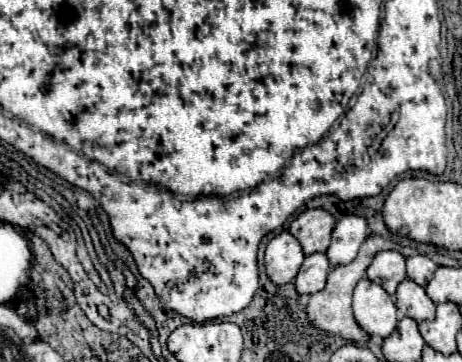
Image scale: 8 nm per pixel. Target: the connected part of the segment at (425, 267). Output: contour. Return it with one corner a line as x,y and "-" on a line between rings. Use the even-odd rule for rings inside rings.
425,255
407,257
407,279
415,281
421,287
425,287
431,281
435,269
437,269
437,265

